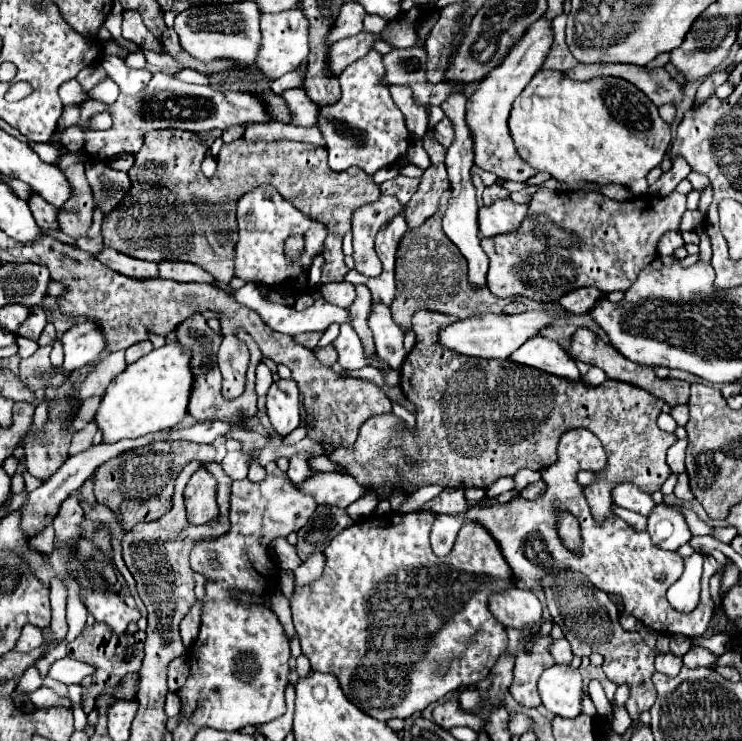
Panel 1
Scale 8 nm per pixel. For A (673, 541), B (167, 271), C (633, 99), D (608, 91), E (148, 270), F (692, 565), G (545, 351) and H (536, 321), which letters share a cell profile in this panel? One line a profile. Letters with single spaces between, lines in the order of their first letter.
A
B
C D
E
F
G
H

